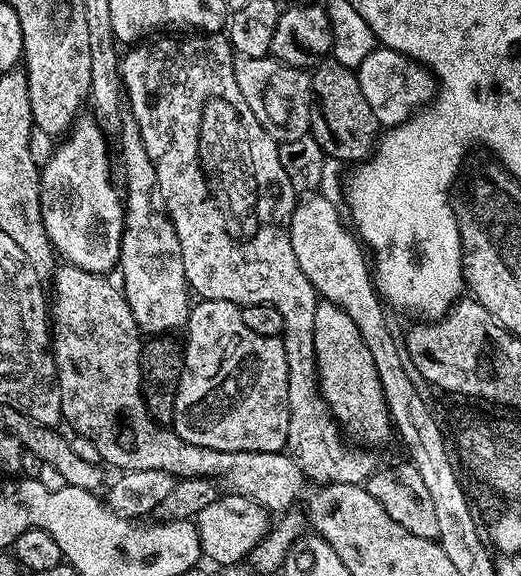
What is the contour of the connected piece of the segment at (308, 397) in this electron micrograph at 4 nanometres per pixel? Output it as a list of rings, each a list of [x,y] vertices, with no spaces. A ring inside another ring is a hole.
[[[222,32],[217,33],[208,33],[206,35],[187,35],[191,37],[163,37],[167,35],[159,35],[154,39],[144,40],[142,43],[136,44],[134,47],[128,48],[131,49],[127,54],[123,53],[121,57],[121,89],[125,94],[125,101],[131,104],[131,109],[129,109],[129,116],[131,116],[134,121],[137,123],[139,128],[139,134],[141,139],[145,143],[145,151],[149,151],[149,159],[153,163],[155,168],[155,188],[157,190],[158,200],[161,202],[162,208],[165,210],[168,221],[171,222],[173,231],[177,235],[177,243],[181,245],[181,259],[185,263],[185,279],[189,286],[190,292],[192,294],[198,295],[204,301],[232,301],[237,306],[252,305],[253,303],[269,303],[270,305],[275,305],[277,311],[281,311],[281,315],[285,319],[285,327],[283,328],[285,334],[285,344],[287,347],[288,358],[293,359],[293,368],[289,371],[289,435],[287,436],[287,447],[286,452],[291,458],[297,463],[297,467],[301,467],[304,478],[308,482],[315,481],[316,486],[321,485],[332,485],[333,483],[353,483],[354,485],[363,485],[366,482],[367,478],[375,472],[377,468],[377,462],[375,462],[375,457],[370,448],[367,447],[353,447],[355,449],[350,449],[347,444],[349,444],[348,438],[345,436],[342,429],[340,429],[339,424],[335,421],[334,417],[331,416],[331,412],[327,410],[327,404],[325,399],[319,393],[319,376],[315,370],[315,348],[313,347],[313,315],[317,311],[319,306],[319,301],[317,300],[317,294],[315,288],[309,283],[309,279],[305,279],[305,271],[301,271],[301,267],[297,264],[297,255],[293,255],[293,243],[291,242],[291,216],[295,210],[297,204],[297,194],[293,183],[289,183],[289,175],[285,175],[285,167],[281,167],[281,155],[279,154],[280,142],[277,142],[271,138],[269,131],[263,129],[263,124],[257,119],[257,115],[253,115],[253,111],[249,111],[249,103],[245,103],[245,95],[241,95],[241,87],[237,87],[237,79],[235,78],[235,63],[233,60],[233,50],[231,47],[230,40]]]

